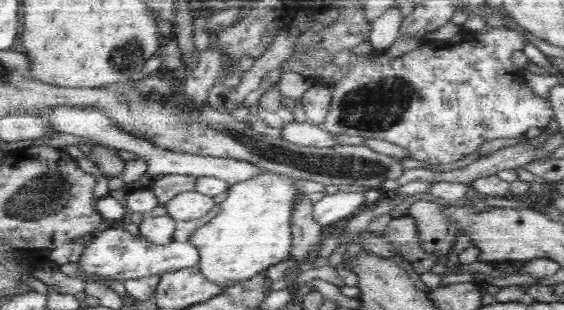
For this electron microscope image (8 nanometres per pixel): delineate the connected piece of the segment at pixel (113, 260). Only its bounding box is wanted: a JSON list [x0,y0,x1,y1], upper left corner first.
[78,226,200,285]

